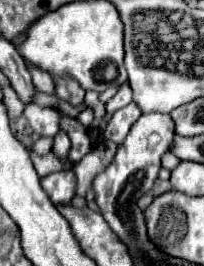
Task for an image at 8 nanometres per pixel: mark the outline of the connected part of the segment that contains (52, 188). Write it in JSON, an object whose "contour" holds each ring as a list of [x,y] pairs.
{"contour":[[[53,172],[41,178],[41,186],[45,194],[53,200],[53,204],[67,204],[75,194],[75,174],[73,172]]]}

